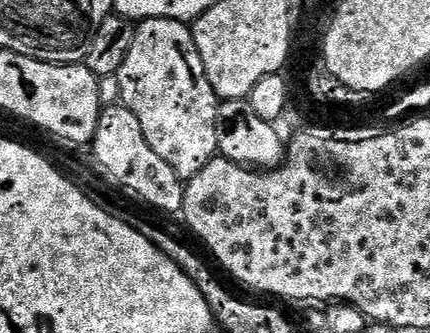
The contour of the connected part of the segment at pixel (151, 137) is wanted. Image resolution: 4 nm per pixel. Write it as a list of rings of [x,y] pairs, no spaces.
[[[147,17],[136,26],[131,43],[131,51],[127,51],[127,59],[123,59],[123,67],[119,67],[115,78],[117,89],[121,92],[120,104],[127,106],[131,115],[139,119],[139,127],[143,127],[143,135],[147,135],[147,143],[155,147],[155,155],[163,159],[182,179],[199,175],[207,163],[218,156],[219,127],[217,126],[217,106],[219,98],[211,87],[211,79],[207,79],[207,71],[203,71],[203,59],[199,59],[199,47],[195,47],[192,28],[184,21],[176,21],[170,17]]]

